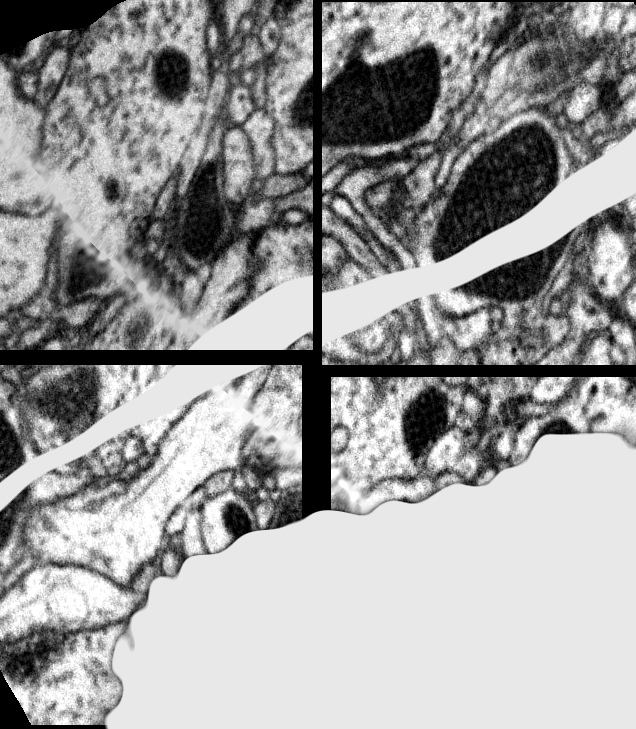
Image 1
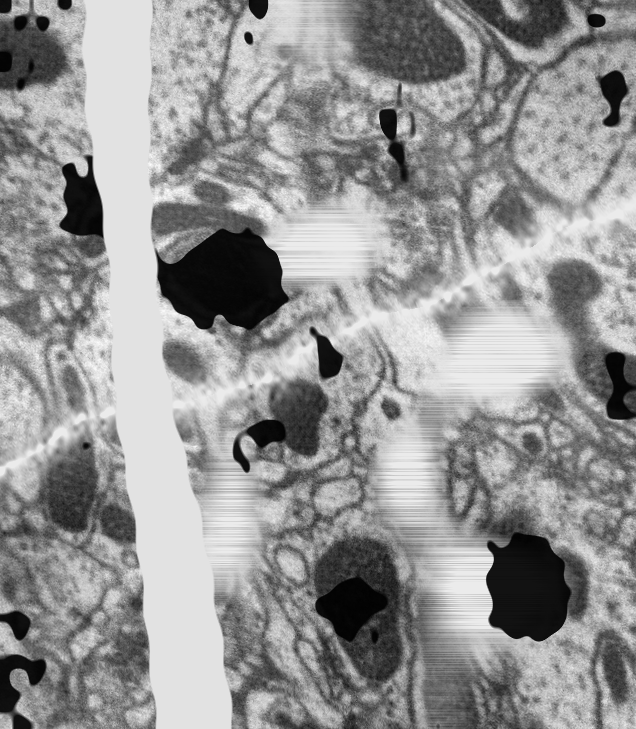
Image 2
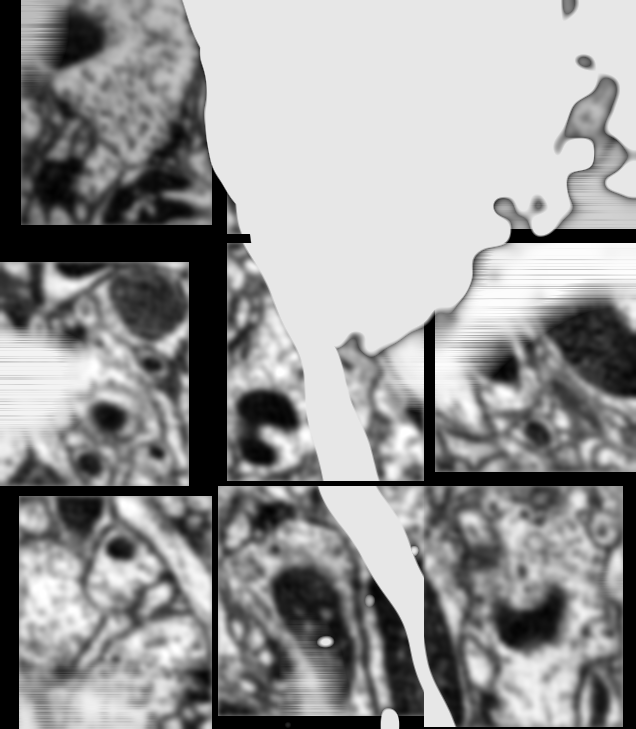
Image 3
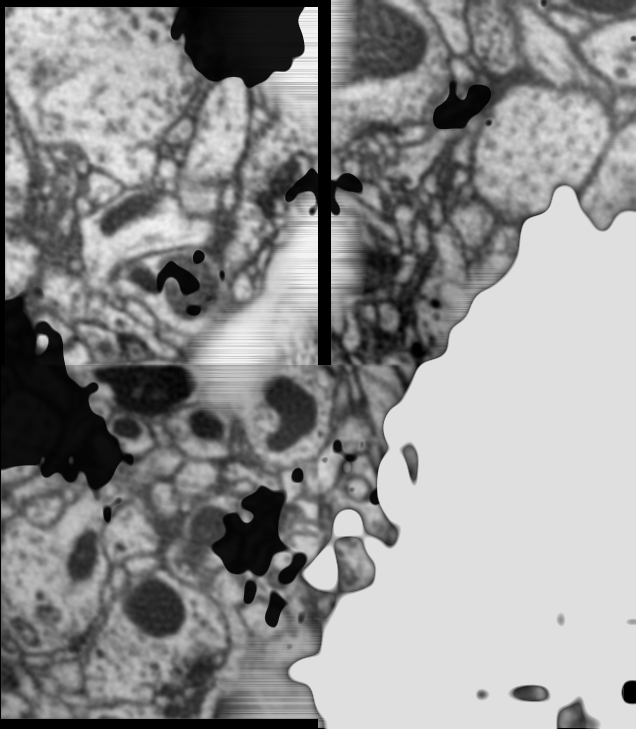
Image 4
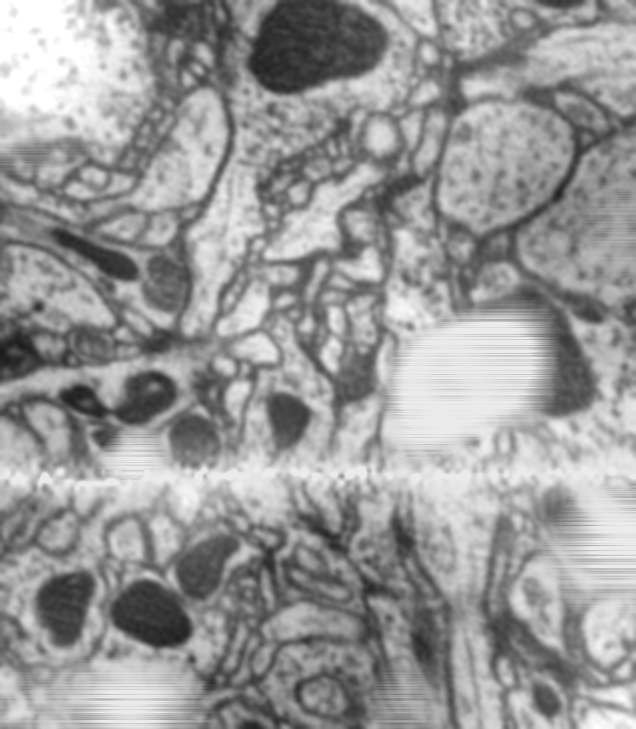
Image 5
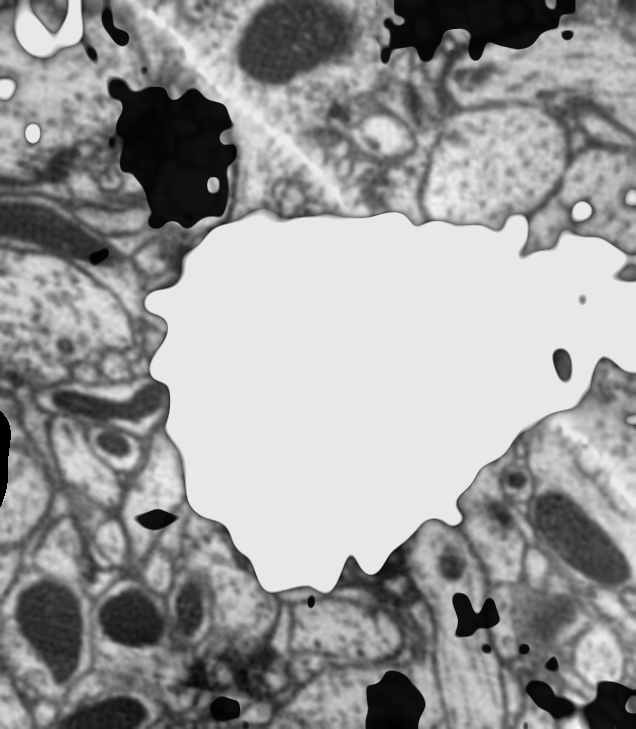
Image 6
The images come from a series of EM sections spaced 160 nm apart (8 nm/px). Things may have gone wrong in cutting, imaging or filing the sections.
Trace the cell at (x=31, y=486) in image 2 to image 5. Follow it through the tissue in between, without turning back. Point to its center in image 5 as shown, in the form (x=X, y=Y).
(x=57, y=535)

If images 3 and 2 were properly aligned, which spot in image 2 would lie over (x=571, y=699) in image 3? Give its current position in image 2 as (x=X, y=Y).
(x=589, y=704)

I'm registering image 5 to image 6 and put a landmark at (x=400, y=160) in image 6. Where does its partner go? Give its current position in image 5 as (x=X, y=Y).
(x=398, y=168)

